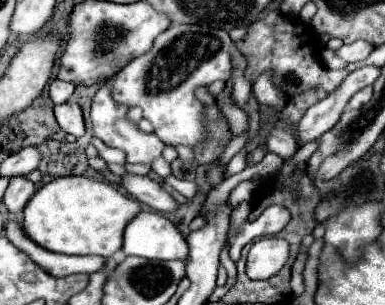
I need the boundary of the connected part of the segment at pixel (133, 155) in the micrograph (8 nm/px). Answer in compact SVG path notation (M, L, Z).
M111 79L95 93L93 97L93 107L91 107L91 125L93 125L93 135L97 139L101 139L105 145L109 147L115 147L115 149L121 149L125 151L127 155L127 163L143 163L143 165L151 165L153 159L161 157L165 145L161 143L161 139L157 139L155 133L141 133L137 129L135 123L129 123L125 119L125 113L127 113L127 107L121 107L117 103L113 103L111 99L111 91L109 91L109 83Z

